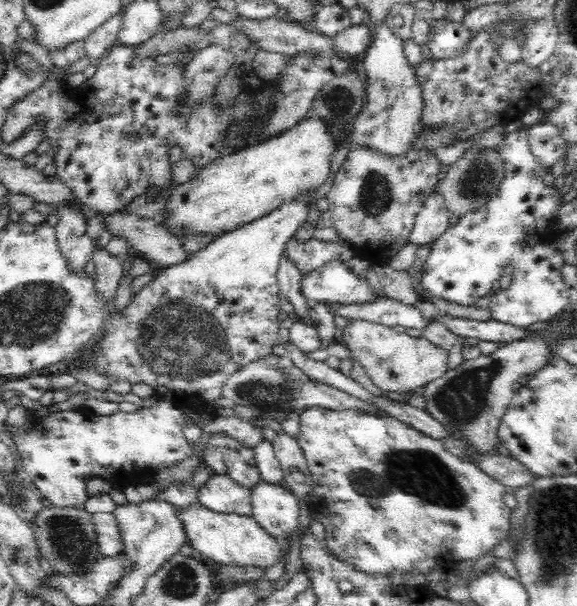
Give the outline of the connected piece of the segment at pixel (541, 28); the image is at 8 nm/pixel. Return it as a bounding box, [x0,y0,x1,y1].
[521,20,558,69]

